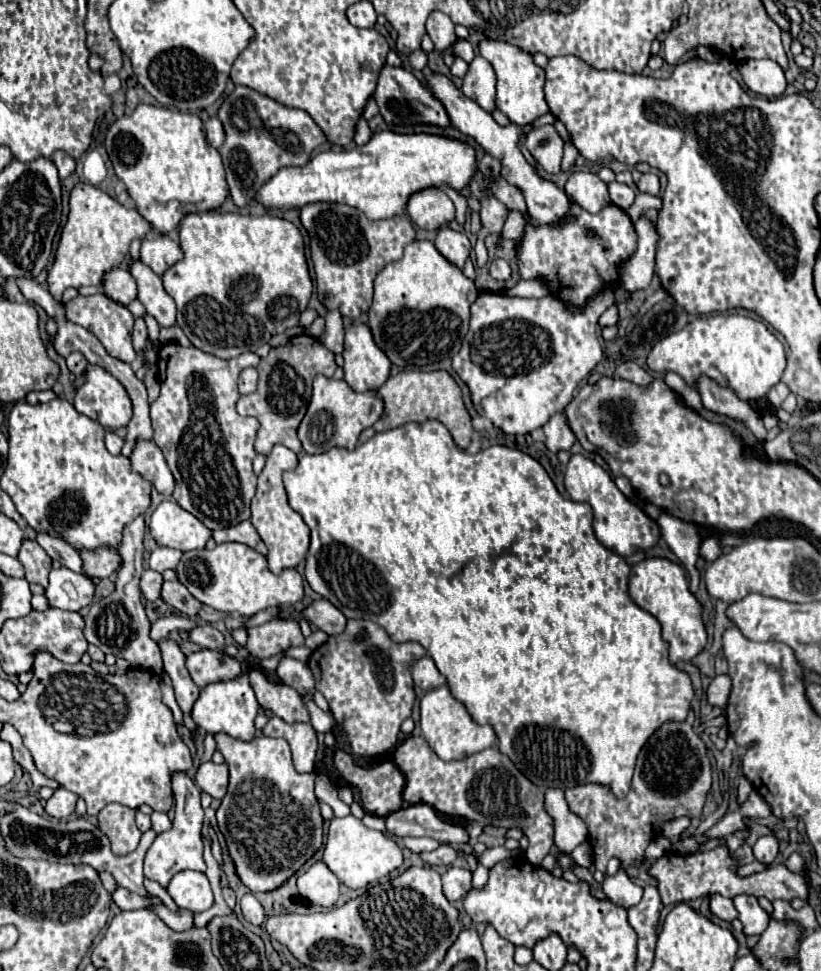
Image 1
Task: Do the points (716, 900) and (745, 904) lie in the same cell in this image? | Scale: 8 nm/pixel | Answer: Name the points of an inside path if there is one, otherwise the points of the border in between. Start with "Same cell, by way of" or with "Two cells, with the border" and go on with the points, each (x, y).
Two cells, with the border (732, 898), (735, 909), (737, 909), (738, 911), (738, 918)

